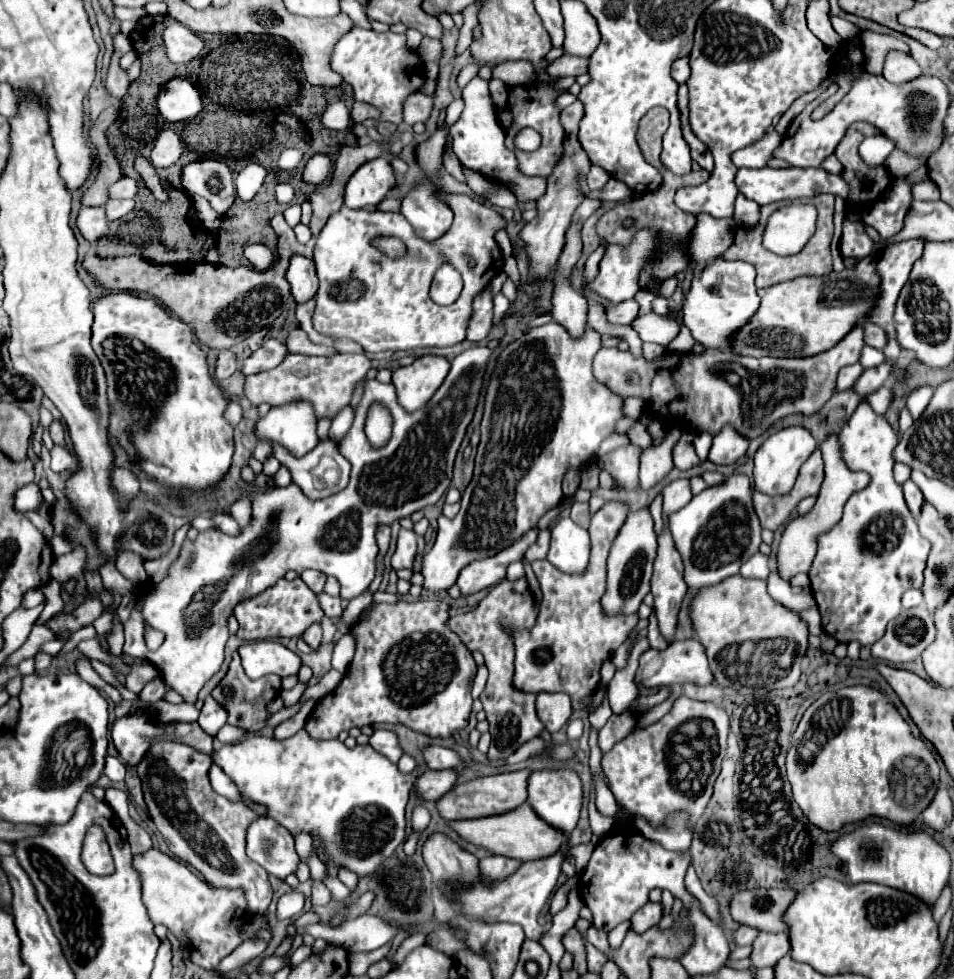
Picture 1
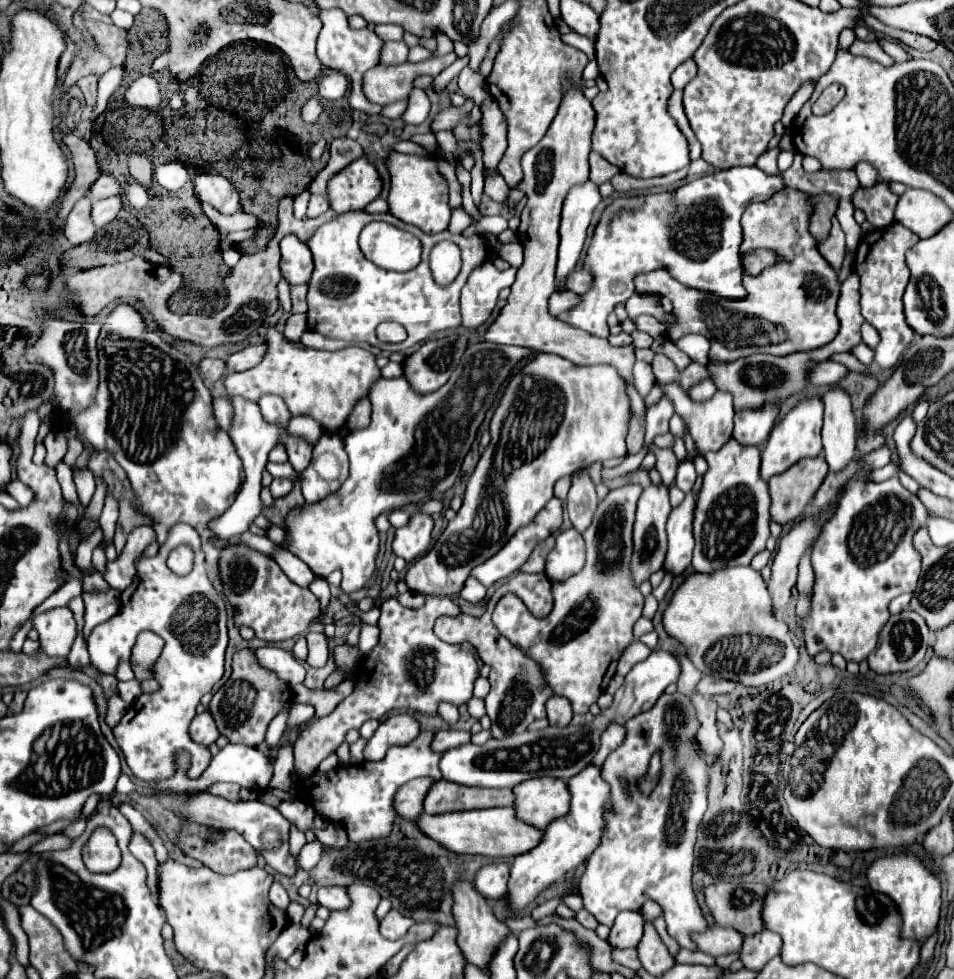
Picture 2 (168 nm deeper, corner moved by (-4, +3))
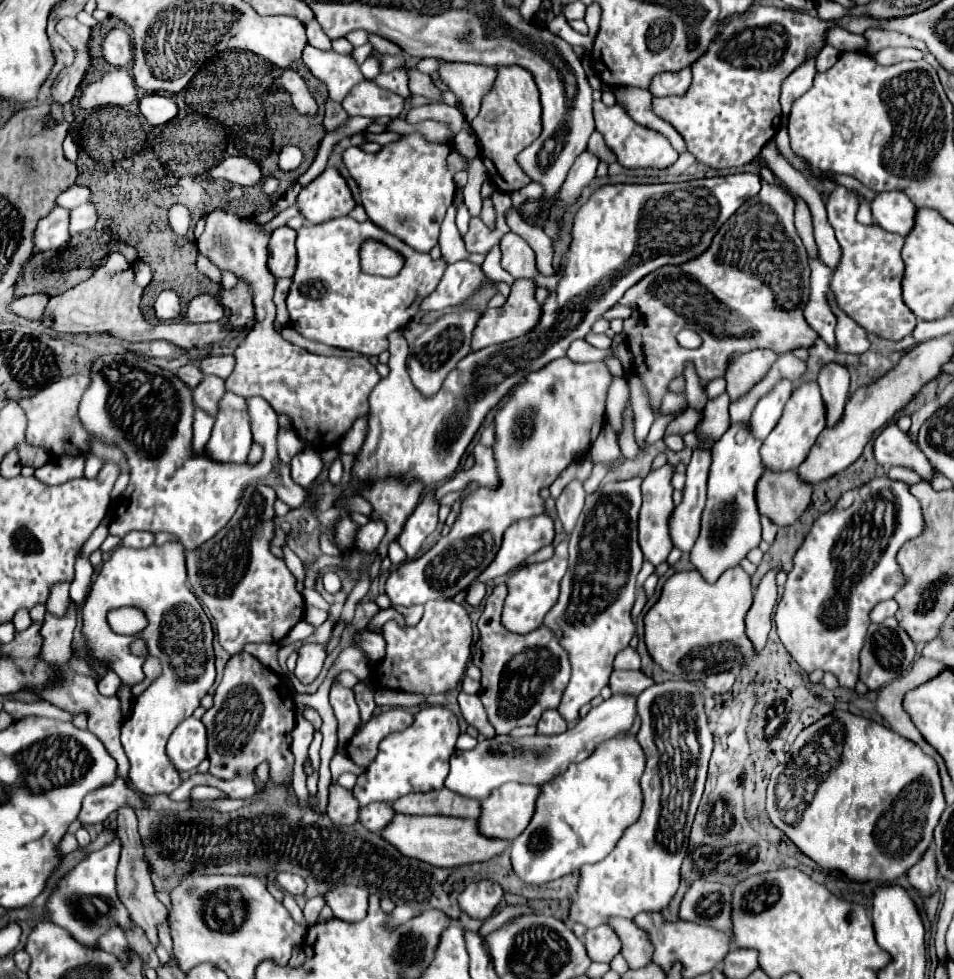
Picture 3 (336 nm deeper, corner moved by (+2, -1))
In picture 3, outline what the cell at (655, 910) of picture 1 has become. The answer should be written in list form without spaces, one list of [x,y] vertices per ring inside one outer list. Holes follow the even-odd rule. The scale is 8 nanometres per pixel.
[[[601,925],[599,929],[589,929],[585,933],[585,947],[587,955],[593,961],[605,961],[605,963],[609,963],[621,949],[619,937],[615,937],[615,931],[609,925]]]

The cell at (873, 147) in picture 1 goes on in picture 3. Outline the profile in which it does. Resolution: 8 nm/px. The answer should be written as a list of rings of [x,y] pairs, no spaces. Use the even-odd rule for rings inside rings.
[[[833,193],[827,197],[829,223],[835,229],[837,241],[843,249],[841,263],[833,275],[831,289],[835,293],[839,309],[843,309],[853,321],[857,321],[867,333],[881,339],[901,341],[915,329],[915,315],[905,307],[901,299],[903,277],[903,237],[885,231],[881,225],[861,225],[855,221],[859,201],[847,193]]]

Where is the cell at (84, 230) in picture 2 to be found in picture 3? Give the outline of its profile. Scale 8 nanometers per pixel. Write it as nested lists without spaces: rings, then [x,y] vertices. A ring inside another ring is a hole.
[[[55,207],[47,217],[43,217],[35,229],[35,249],[55,251],[67,245],[69,233],[69,209]]]

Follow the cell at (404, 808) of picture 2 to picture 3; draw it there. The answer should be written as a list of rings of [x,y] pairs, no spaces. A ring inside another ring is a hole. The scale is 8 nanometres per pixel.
[[[387,801],[371,803],[359,811],[359,823],[375,833],[383,831],[385,825],[391,821],[391,817],[395,817],[395,809]]]

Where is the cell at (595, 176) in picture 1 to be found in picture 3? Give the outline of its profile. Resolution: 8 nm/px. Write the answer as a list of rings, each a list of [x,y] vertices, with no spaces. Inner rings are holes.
[[[597,131],[589,137],[589,147],[587,147],[587,151],[589,151],[589,153],[593,153],[599,161],[605,161],[607,165],[615,163],[615,155],[609,151],[609,147],[605,145],[603,137],[601,137]]]

